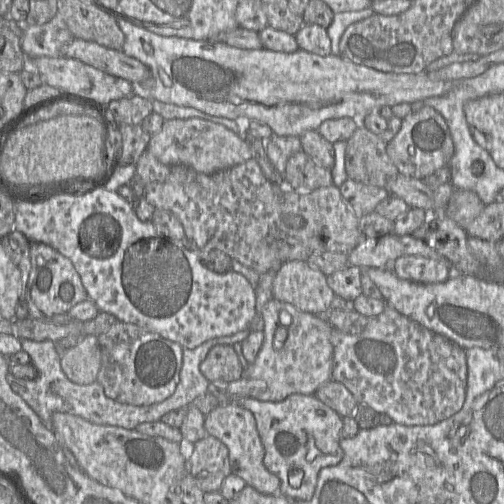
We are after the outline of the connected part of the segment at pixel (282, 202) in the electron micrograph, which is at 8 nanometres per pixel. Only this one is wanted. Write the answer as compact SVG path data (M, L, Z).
M147 148L135 167L136 174L144 183L146 200L156 209L172 212L182 223L185 236L193 240L199 250L221 250L259 275L271 268L279 268L287 261L307 262L313 254L322 252L348 254L367 238L359 229L359 218L343 199L338 187L331 185L311 192L298 193L288 189L285 183L273 185L253 157L213 174L204 174L183 164L163 164Z

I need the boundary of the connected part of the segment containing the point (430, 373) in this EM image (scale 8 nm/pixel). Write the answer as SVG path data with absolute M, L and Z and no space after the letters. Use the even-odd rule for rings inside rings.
M386 308L380 315L369 318L366 328L356 335L332 329L332 380L342 383L358 404L386 413L393 422L403 425L432 425L457 413L465 402L467 384L466 351L443 335L437 334L402 315Z

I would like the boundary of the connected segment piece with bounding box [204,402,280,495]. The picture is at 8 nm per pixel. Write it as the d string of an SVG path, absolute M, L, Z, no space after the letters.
M218 404L204 420L206 433L222 441L229 450L231 473L241 477L247 485L265 495L279 494L280 480L264 466L264 446L259 436L253 413L237 404Z

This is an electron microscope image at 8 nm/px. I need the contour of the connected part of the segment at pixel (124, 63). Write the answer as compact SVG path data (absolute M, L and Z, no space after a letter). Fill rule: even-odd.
M74 38L63 46L63 56L78 59L106 74L126 79L133 85L143 83L151 75L149 68L136 58L93 41Z

